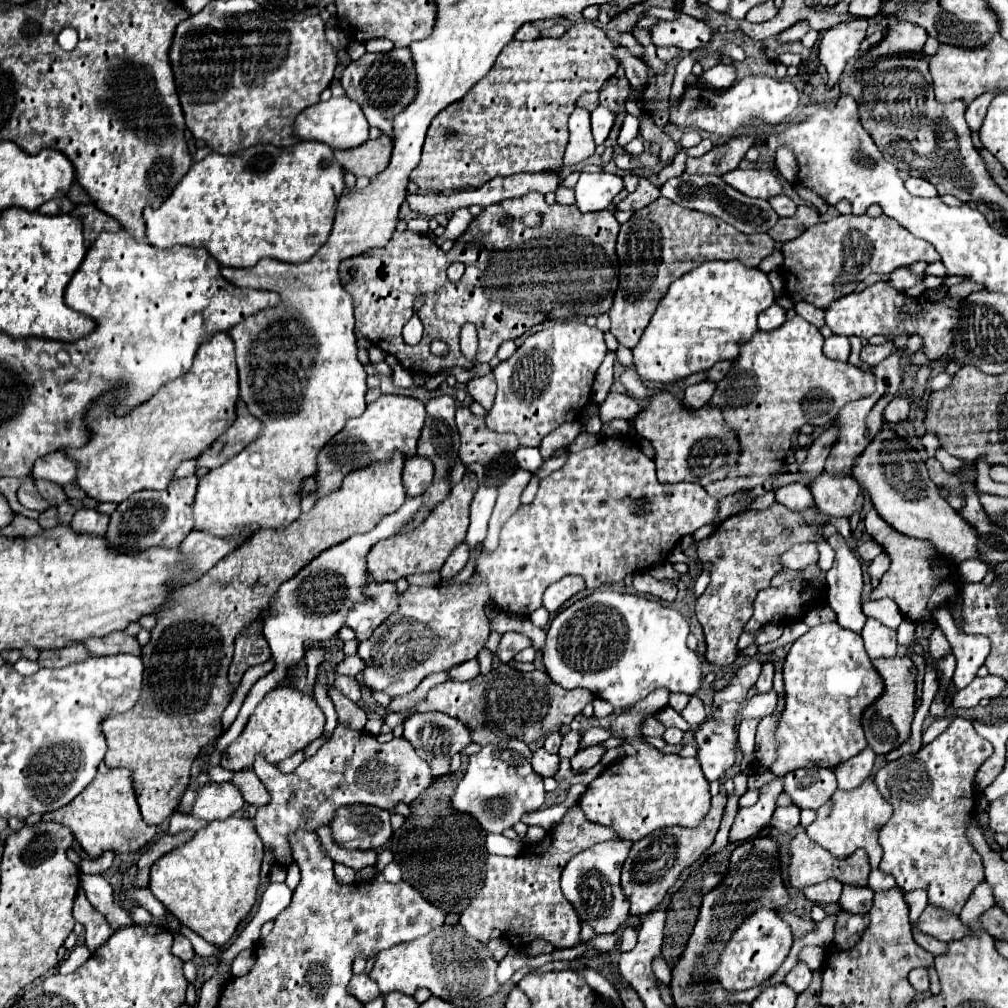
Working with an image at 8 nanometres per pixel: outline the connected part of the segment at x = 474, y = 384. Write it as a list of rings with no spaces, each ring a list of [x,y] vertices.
[[[485,374],[485,376],[477,376],[473,380],[467,382],[467,390],[473,396],[473,400],[477,400],[485,410],[491,410],[493,400],[495,400],[495,378],[493,374]]]

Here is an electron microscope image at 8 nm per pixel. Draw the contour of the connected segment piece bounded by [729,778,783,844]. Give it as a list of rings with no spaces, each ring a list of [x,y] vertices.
[[[783,778],[773,780],[771,784],[761,788],[759,802],[751,808],[741,808],[735,816],[735,822],[729,832],[729,842],[741,842],[755,834],[759,834],[771,820],[775,810],[775,800],[783,792]]]

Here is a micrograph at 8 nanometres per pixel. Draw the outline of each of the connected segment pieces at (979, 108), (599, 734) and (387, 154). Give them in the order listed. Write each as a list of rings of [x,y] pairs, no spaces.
[[[993,90],[993,92],[987,92],[987,94],[981,94],[979,98],[975,98],[969,106],[967,106],[967,124],[971,130],[979,130],[983,118],[985,118],[985,112],[987,112],[987,106],[989,102],[997,96],[997,94],[1003,94],[1003,90]]]
[[[591,728],[591,730],[587,730],[587,732],[583,734],[583,738],[581,738],[581,742],[579,742],[579,750],[589,748],[589,746],[595,746],[595,744],[599,744],[599,742],[603,742],[603,740],[607,740],[607,738],[611,738],[611,736],[613,736],[613,732],[609,732],[609,730]]]
[[[381,134],[377,140],[367,140],[365,144],[351,150],[337,150],[335,160],[339,166],[355,176],[369,176],[383,172],[391,158],[393,142],[387,134]]]

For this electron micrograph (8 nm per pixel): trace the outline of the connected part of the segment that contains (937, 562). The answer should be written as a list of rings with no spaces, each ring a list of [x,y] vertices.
[[[871,510],[865,516],[865,530],[873,536],[873,540],[891,558],[891,566],[885,572],[885,576],[881,578],[879,586],[871,592],[871,598],[873,600],[875,598],[891,598],[891,600],[897,602],[901,614],[907,620],[911,620],[911,622],[931,622],[933,624],[933,632],[929,636],[931,656],[935,660],[947,656],[951,652],[951,644],[947,642],[945,634],[939,630],[939,626],[935,622],[935,610],[941,608],[941,606],[949,606],[949,602],[953,602],[963,590],[963,582],[961,582],[957,564],[953,566],[953,562],[949,558],[945,558],[931,542],[899,534],[875,510]]]

